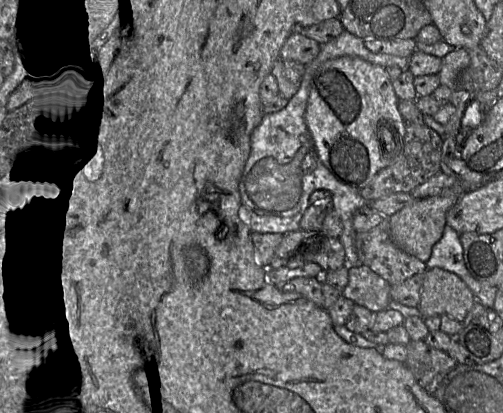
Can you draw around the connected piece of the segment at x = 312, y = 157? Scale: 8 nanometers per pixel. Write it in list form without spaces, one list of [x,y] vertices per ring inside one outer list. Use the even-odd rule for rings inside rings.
[[[346,30],[335,39],[323,44],[318,56],[311,63],[306,65],[306,72],[297,93],[289,99],[288,104],[282,110],[264,114],[262,121],[251,134],[251,152],[240,179],[241,213],[252,232],[281,233],[284,235],[291,231],[300,230],[300,221],[311,204],[310,195],[312,192],[318,189],[329,190],[332,193],[333,209],[339,214],[343,227],[339,239],[344,246],[347,263],[348,265],[358,265],[361,263],[359,263],[355,247],[356,232],[353,228],[353,216],[359,208],[368,202],[361,196],[357,188],[339,181],[321,162],[305,121],[305,111],[310,95],[311,80],[316,69],[323,62],[342,56],[359,57],[382,67],[396,65],[401,68],[408,68],[409,61],[409,57],[374,53],[366,48],[363,39]]]

